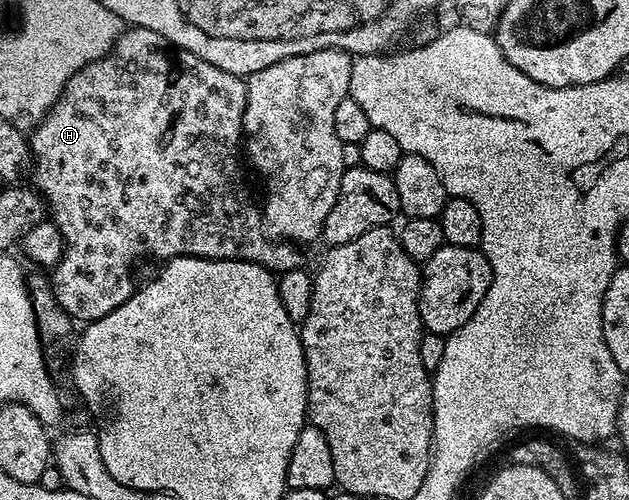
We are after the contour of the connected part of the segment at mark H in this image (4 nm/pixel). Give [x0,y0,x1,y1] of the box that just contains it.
[28,27,302,325]

